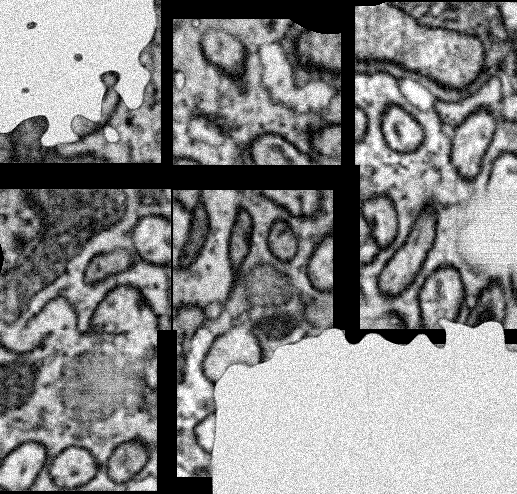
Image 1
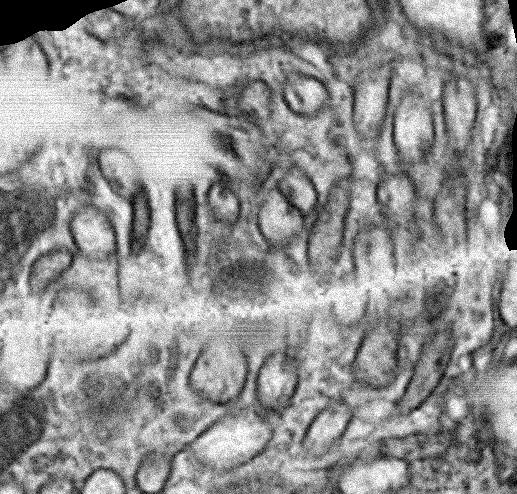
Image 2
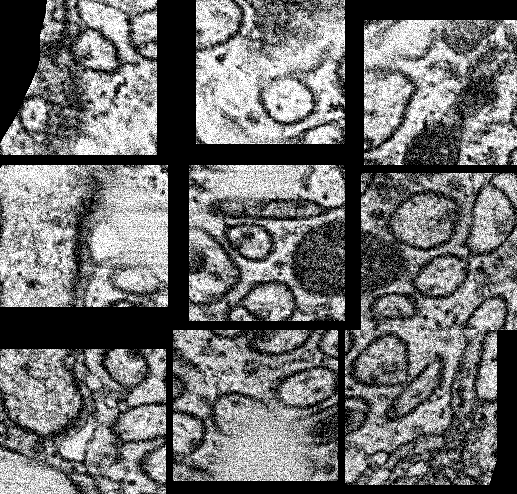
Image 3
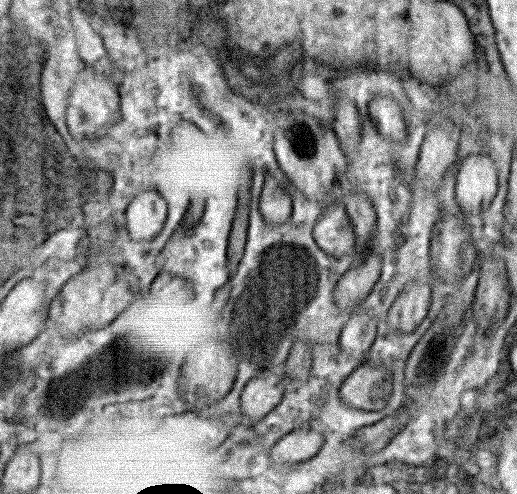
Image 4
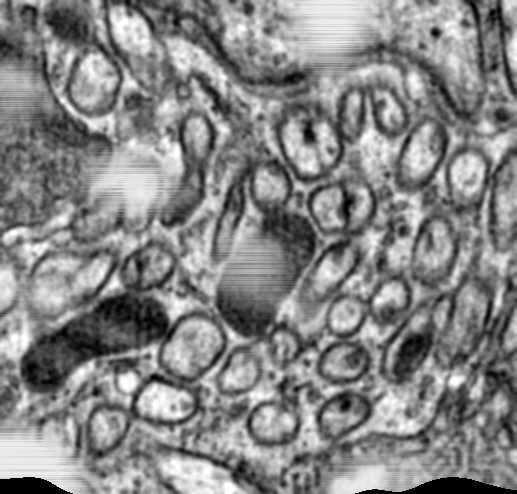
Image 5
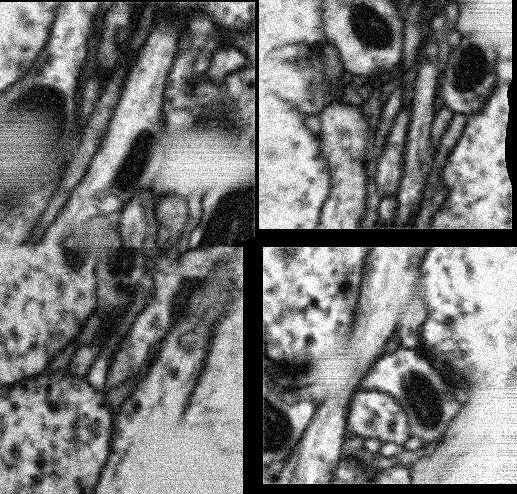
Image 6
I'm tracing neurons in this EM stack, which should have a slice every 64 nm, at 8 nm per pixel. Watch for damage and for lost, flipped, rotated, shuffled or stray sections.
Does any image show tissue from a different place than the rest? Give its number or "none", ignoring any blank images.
6

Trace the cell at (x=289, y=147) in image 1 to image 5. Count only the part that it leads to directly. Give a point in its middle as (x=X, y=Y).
(x=309, y=141)

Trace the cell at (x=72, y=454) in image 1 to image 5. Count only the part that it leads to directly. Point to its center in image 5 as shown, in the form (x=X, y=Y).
(x=59, y=435)

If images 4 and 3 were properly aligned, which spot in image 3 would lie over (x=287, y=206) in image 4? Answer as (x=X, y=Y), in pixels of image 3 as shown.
(x=256, y=253)

